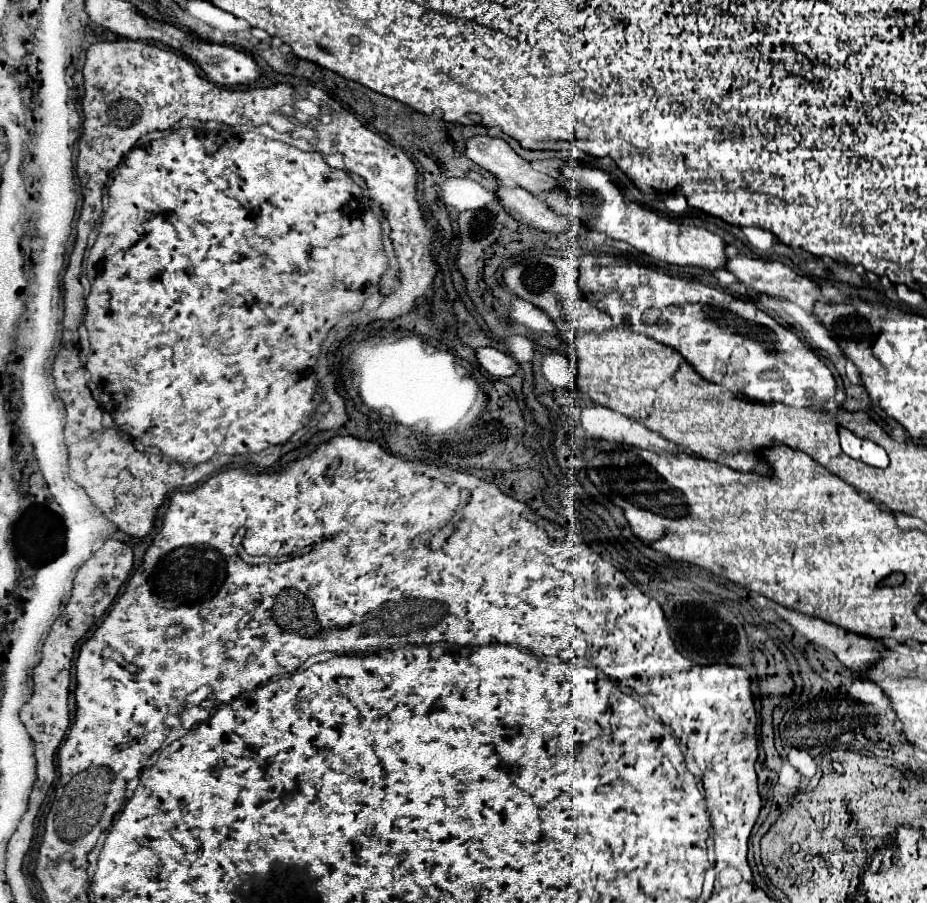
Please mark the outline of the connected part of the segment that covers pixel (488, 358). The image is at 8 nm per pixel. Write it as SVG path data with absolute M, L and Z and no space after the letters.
M476 348L474 350L476 354L476 360L478 364L492 376L496 378L504 378L504 376L512 376L516 374L520 368L518 368L518 362L512 360L508 354L496 350L496 348Z

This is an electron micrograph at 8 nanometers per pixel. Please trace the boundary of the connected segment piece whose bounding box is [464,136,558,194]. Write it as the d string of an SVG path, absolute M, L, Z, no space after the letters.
M472 136L466 142L464 154L474 164L492 172L500 180L512 180L514 184L522 186L532 194L552 190L558 184L554 178L530 168L530 164L524 158L520 158L502 138Z

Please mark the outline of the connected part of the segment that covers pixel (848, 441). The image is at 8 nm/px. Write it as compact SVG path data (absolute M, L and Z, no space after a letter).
M840 428L840 446L854 460L862 460L862 462L872 464L876 468L886 468L886 464L888 464L888 456L886 456L884 448L876 446L872 440L856 438L846 428Z

